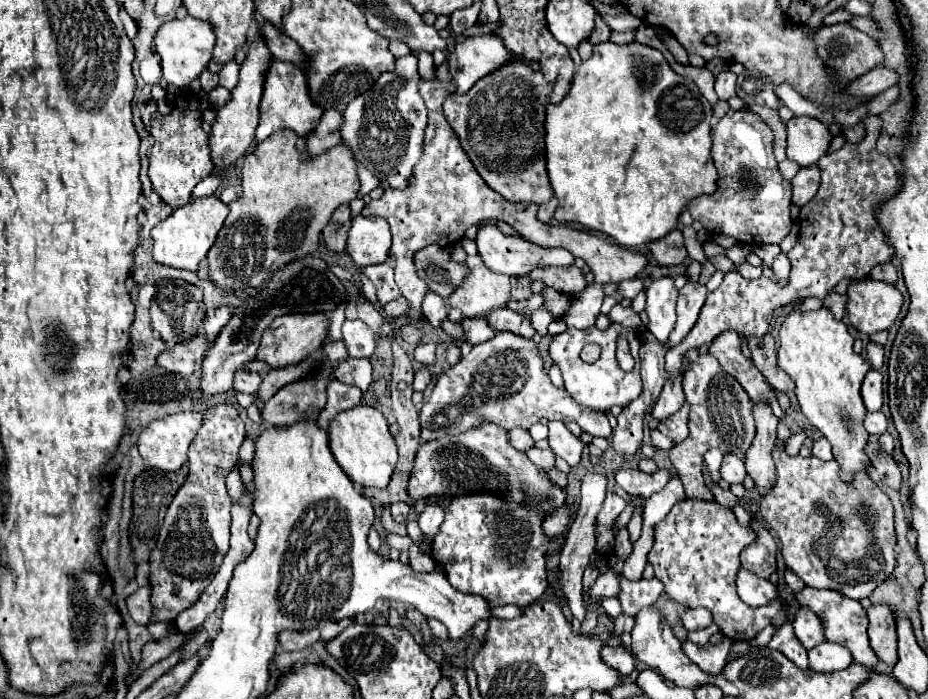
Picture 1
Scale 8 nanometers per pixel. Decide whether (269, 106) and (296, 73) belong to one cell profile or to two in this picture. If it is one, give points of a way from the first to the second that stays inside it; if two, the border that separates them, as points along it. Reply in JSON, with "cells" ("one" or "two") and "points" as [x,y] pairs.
{"cells":"one","points":[[292,94]]}

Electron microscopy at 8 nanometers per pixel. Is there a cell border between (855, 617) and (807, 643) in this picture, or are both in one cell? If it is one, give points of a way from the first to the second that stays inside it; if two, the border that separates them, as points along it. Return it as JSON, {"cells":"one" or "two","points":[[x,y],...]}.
{"cells":"two","points":[[800,608],[808,609],[809,612],[812,612],[821,621],[821,624],[824,628],[825,640]]}

